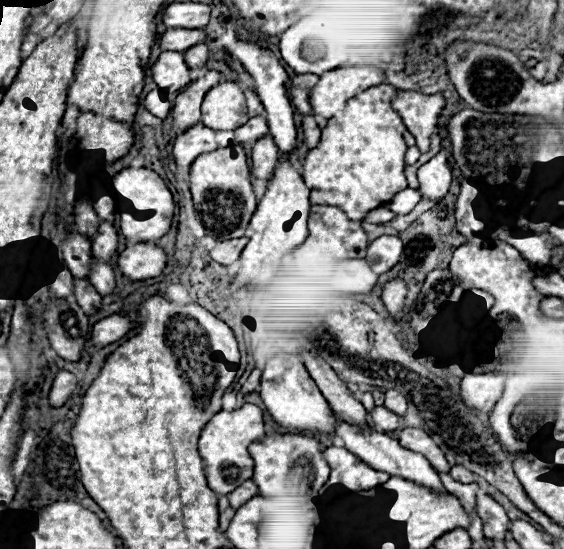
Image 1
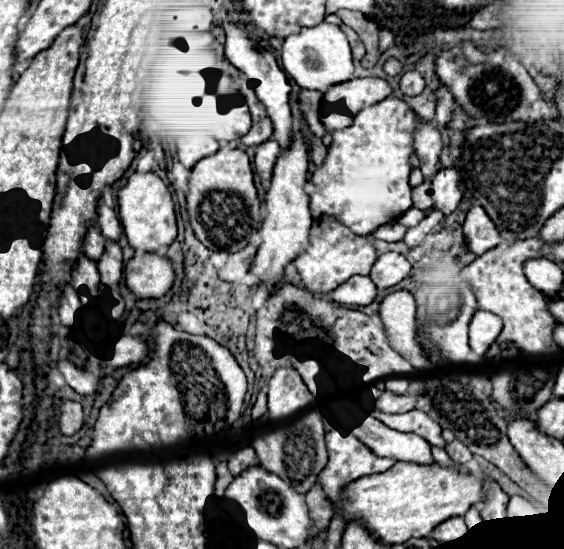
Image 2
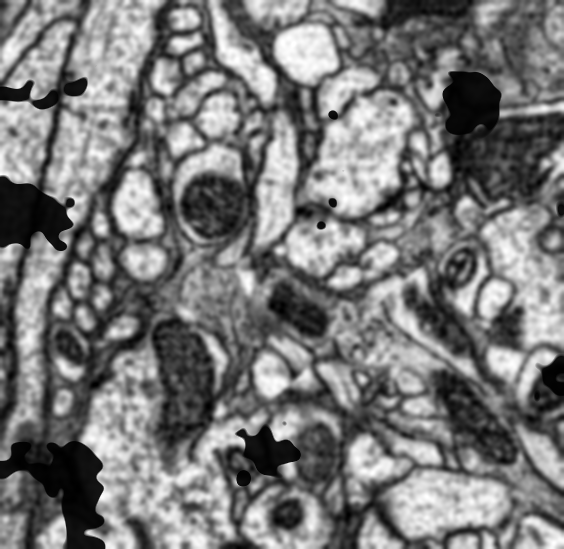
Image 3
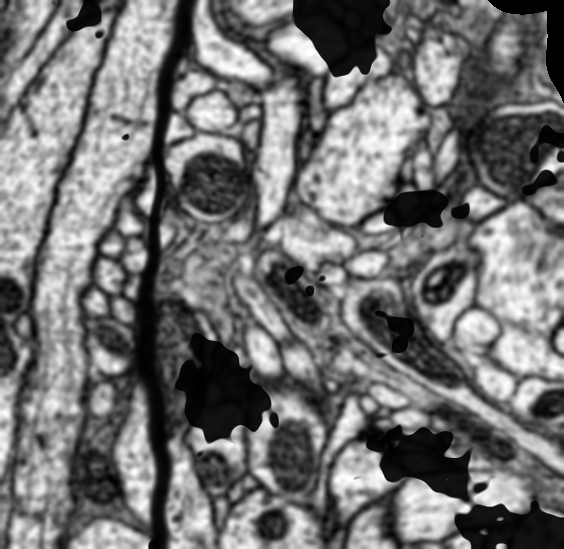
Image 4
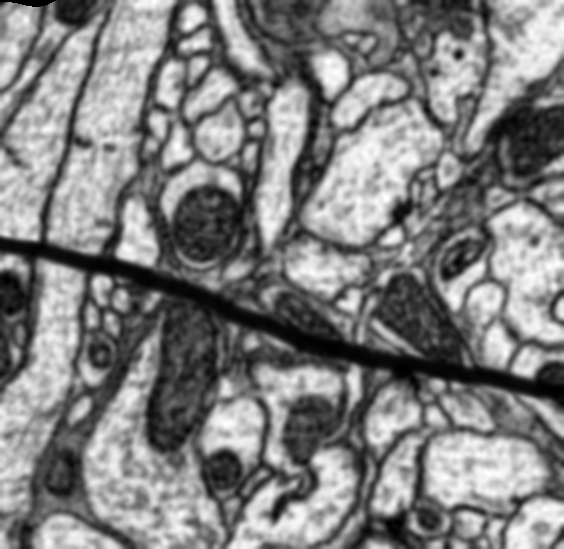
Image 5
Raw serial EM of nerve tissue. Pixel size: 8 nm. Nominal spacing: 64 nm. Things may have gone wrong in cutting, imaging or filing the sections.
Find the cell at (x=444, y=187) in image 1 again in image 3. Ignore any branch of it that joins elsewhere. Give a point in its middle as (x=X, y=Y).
(x=441, y=173)

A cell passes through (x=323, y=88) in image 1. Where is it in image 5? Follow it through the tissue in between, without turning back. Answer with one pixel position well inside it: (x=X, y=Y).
(x=366, y=91)

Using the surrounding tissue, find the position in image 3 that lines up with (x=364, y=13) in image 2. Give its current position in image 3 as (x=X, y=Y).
(x=352, y=7)

